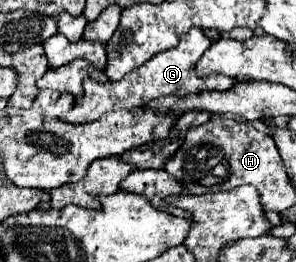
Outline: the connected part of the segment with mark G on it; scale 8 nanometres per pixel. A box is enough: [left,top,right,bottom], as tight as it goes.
[62,29,234,123]

